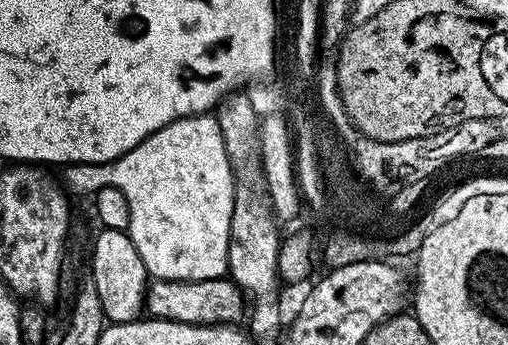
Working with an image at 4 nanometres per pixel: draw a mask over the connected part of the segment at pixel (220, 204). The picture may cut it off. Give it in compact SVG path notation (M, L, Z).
M213 113L181 118L160 132L152 132L136 148L111 162L67 163L60 184L71 196L91 197L106 186L124 192L130 213L129 236L144 260L147 275L154 280L212 280L228 274L229 224L232 223L235 174L231 169L220 124Z

